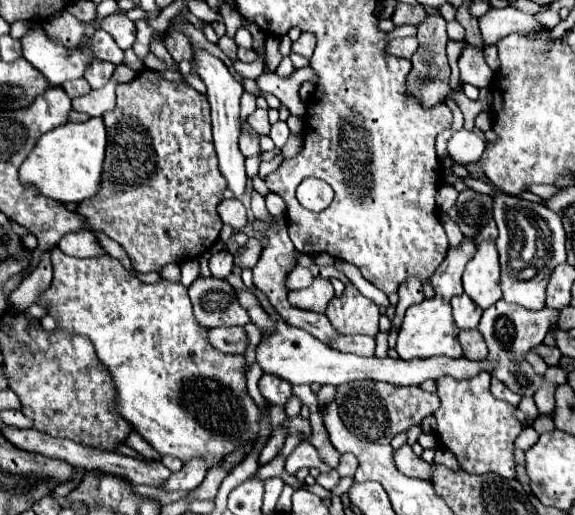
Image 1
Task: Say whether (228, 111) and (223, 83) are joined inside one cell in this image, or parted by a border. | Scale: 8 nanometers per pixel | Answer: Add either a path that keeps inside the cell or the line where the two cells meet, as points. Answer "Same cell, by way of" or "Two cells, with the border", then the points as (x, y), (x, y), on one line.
Same cell, by way of (229, 102)

